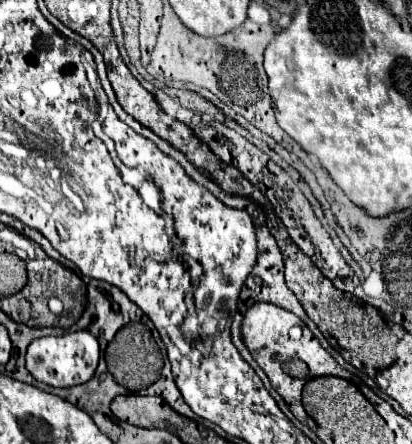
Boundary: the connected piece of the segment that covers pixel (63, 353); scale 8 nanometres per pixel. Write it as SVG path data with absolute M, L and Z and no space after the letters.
M84 330L62 334L62 336L44 336L34 340L26 352L26 368L38 380L54 388L68 388L88 382L98 366L100 346L98 340Z

